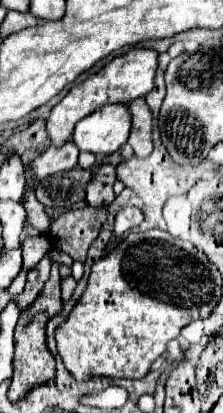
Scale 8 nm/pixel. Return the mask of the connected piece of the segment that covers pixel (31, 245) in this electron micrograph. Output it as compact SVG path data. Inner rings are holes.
M29 236L23 240L23 266L25 268L35 268L41 258L45 256L45 252L51 248L51 242L43 236Z

